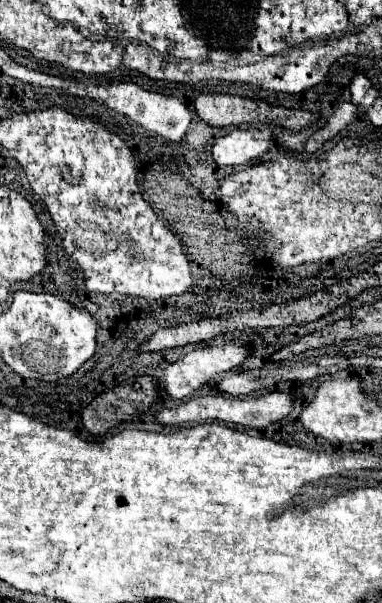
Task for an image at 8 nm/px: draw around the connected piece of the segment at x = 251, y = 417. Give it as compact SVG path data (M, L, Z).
M266 392L262 396L252 398L232 398L232 396L198 396L188 400L186 404L180 404L172 410L160 410L156 414L156 420L160 420L162 424L204 424L204 422L224 422L224 424L240 424L244 428L252 426L256 430L262 430L270 424L276 424L280 420L284 420L286 416L292 414L296 404L296 396L292 392Z

